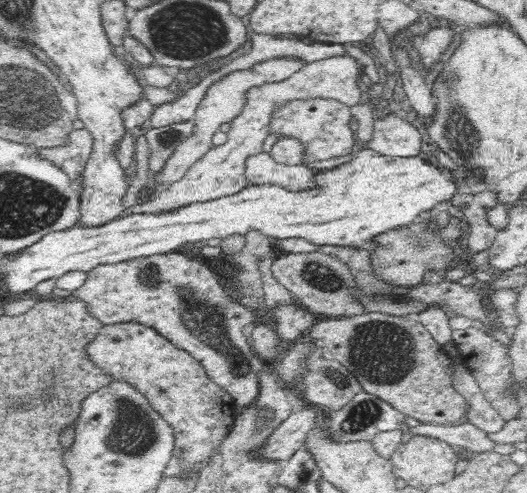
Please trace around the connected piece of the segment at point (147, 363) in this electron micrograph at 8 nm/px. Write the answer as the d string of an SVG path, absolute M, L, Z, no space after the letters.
M135 322L102 324L95 339L87 343L84 350L87 358L94 364L94 368L110 375L111 381L125 381L131 384L173 428L173 438L175 438L173 455L163 471L163 477L183 477L177 475L177 469L181 473L181 469L183 471L197 469L197 465L201 465L202 469L209 463L211 454L219 447L219 443L225 439L233 426L235 405L234 399L206 375L205 369L197 359L189 352L173 345L153 328Z

